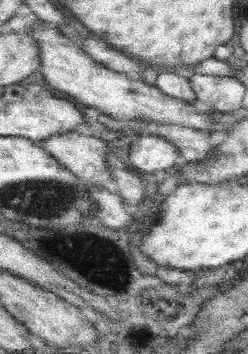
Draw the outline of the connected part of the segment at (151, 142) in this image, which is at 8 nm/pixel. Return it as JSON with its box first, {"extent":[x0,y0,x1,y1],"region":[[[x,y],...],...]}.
{"extent":[127,136,183,176],"region":[[[137,136],[131,142],[127,162],[135,172],[153,176],[155,172],[167,172],[171,168],[177,168],[183,160],[179,148],[173,142],[161,136]]]}

